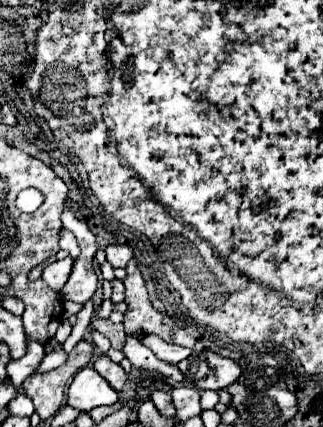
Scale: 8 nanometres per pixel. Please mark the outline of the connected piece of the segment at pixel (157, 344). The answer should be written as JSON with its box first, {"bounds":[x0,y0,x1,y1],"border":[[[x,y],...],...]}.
{"bounds":[141,336,191,364],"border":[[[147,336],[147,338],[141,338],[141,342],[163,362],[169,362],[169,364],[179,364],[183,358],[187,358],[191,354],[189,348],[183,348],[183,346],[177,346],[177,344],[169,344],[157,336]]]}

